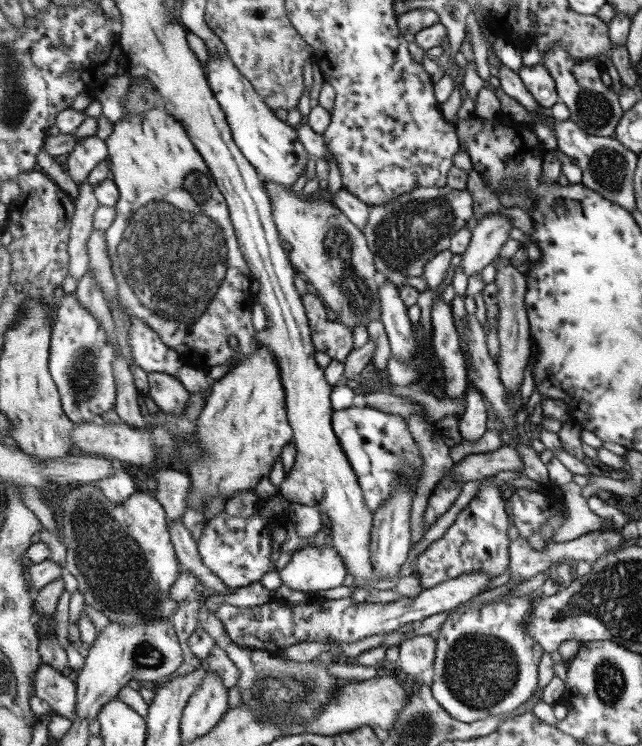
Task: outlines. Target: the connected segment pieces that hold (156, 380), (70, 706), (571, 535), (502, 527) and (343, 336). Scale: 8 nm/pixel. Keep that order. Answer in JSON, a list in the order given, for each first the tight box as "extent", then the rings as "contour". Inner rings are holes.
[{"extent":[147,372,190,416],"contour":[[[149,372],[147,376],[152,400],[167,414],[179,416],[188,409],[190,392],[177,376],[159,372]]]},{"extent":[35,664,78,724],"contour":[[[41,664],[39,672],[35,674],[35,687],[37,697],[49,702],[59,716],[75,724],[78,717],[78,686],[71,678],[47,664]]]},{"extent":[553,482,603,542],"contour":[[[571,482],[560,486],[561,492],[565,495],[565,505],[567,505],[567,522],[563,524],[559,534],[553,534],[555,542],[567,542],[575,540],[584,534],[601,531],[603,524],[599,522],[599,517],[589,508],[587,498],[581,492],[581,486]]]},{"extent":[417,483,511,588],"contour":[[[484,483],[443,536],[430,545],[422,546],[417,559],[422,588],[435,588],[442,582],[459,578],[474,570],[486,572],[490,576],[503,576],[509,568],[511,524],[511,516],[507,512],[501,490],[494,483]]]},{"extent":[302,292,355,362],"contour":[[[307,292],[302,295],[302,299],[307,306],[316,351],[326,353],[331,359],[345,362],[348,354],[355,350],[352,328],[340,322],[331,322],[327,308],[323,306],[324,302],[317,295]]]}]

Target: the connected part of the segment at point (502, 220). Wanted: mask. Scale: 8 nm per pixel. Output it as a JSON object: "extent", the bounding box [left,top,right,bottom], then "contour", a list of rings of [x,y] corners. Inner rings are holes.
{"extent":[461,213,513,277],"contour":[[[499,213],[489,214],[472,230],[469,250],[461,257],[461,265],[467,277],[482,272],[497,260],[499,252],[513,230],[511,220]]]}

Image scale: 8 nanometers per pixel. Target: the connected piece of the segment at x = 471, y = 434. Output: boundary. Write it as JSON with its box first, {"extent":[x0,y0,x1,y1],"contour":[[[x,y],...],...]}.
{"extent":[459,382,491,442],"contour":[[[469,382],[467,392],[466,411],[463,418],[459,418],[459,431],[463,440],[476,442],[488,430],[487,418],[491,416],[491,410],[488,409],[483,393],[472,382]]]}

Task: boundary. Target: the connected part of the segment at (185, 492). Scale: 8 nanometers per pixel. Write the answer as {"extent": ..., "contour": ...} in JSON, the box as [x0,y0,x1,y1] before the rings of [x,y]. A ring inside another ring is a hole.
{"extent":[152,466,192,523],"contour":[[[160,466],[152,475],[157,481],[154,492],[157,500],[164,506],[169,523],[183,519],[188,509],[188,496],[192,491],[192,482],[189,475],[182,470]]]}

